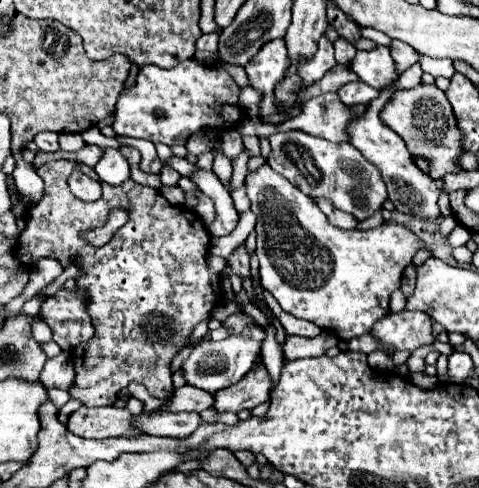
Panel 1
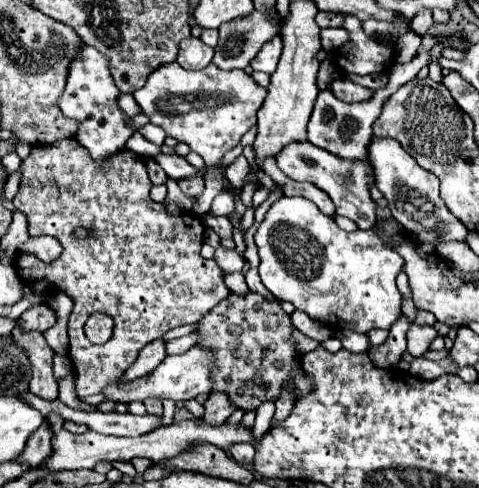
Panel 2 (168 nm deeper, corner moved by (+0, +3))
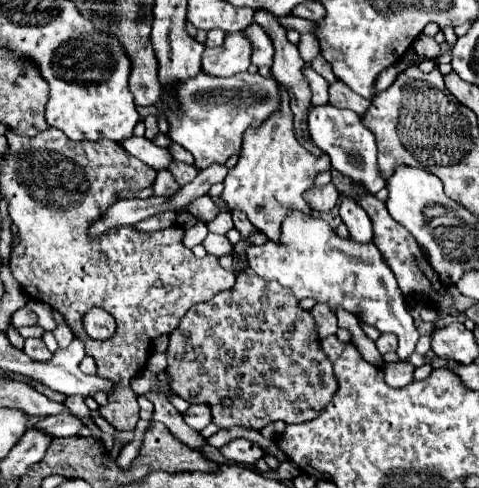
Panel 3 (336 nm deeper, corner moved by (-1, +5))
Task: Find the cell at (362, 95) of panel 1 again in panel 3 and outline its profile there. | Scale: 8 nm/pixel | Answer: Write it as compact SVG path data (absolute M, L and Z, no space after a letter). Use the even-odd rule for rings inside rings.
M334 81L330 85L330 103L334 103L336 107L348 107L360 115L364 115L370 107L370 99L362 99L358 93L350 91L350 87L346 87L342 81Z

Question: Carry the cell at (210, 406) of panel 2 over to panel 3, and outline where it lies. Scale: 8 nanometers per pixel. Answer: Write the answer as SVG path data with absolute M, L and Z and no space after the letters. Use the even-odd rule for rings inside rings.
M204 403L202 405L192 405L186 413L184 413L184 421L196 429L196 431L202 431L206 425L212 423L210 419L210 407L206 407Z

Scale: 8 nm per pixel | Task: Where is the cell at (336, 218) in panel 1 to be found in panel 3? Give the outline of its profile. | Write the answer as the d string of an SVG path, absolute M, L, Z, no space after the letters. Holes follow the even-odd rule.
M332 183L312 187L310 191L306 191L306 201L314 211L330 211L338 203L338 189Z

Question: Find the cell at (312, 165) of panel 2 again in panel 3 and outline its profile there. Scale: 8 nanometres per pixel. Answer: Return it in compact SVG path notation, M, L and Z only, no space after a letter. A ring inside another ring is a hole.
M340 195L340 217L348 225L350 237L358 243L372 241L372 221L352 195Z

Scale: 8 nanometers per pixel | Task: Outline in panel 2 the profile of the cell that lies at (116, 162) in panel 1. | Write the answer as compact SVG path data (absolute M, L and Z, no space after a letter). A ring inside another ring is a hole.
M83 43L75 59L69 63L67 85L59 97L59 109L65 117L77 121L75 139L89 149L95 161L105 161L105 157L119 153L119 149L123 149L127 139L135 133L135 129L129 125L129 117L125 117L125 113L117 107L119 95L121 91L117 89L109 71L109 57Z

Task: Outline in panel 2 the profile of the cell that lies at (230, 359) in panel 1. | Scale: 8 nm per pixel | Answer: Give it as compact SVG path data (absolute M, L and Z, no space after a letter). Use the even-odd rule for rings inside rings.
M195 345L183 355L165 357L161 365L157 365L149 375L133 379L133 381L125 381L121 385L119 383L107 385L101 393L105 395L107 401L125 403L125 405L129 405L131 401L145 401L145 399L187 401L187 399L195 399L201 393L209 395L209 353L205 353L205 349L197 349Z

